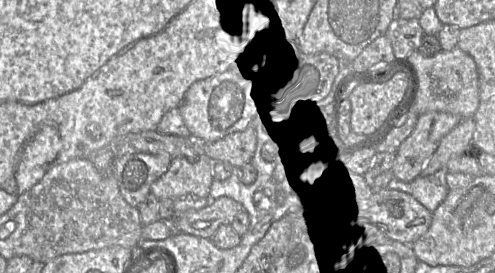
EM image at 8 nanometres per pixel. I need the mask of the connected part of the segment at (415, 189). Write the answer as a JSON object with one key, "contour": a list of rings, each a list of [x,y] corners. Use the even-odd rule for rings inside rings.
{"contour":[[[446,170],[439,171],[429,176],[420,175],[411,182],[401,182],[390,175],[388,189],[410,194],[432,213],[448,195],[445,175]]]}

